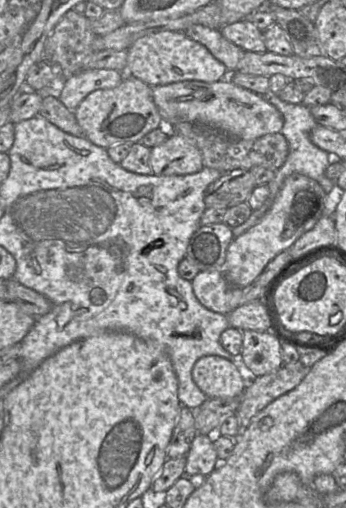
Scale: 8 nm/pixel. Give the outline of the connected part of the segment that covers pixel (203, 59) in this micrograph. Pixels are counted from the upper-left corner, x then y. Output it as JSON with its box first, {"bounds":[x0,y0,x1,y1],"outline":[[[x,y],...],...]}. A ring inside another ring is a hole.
{"bounds":[127,31,229,87],"outline":[[[162,31],[136,40],[127,50],[127,74],[151,87],[180,81],[217,82],[229,76],[227,67],[201,43],[181,31]]]}

